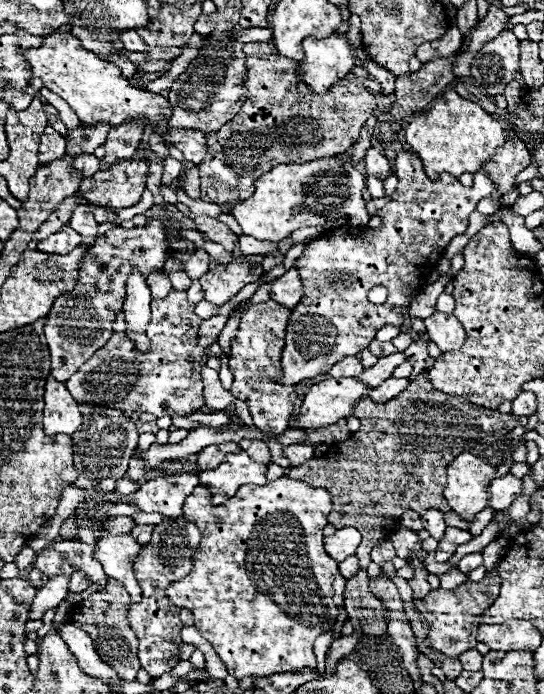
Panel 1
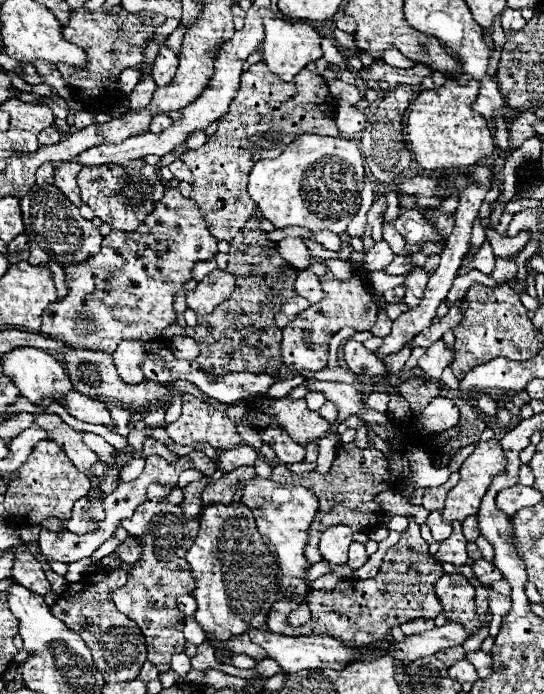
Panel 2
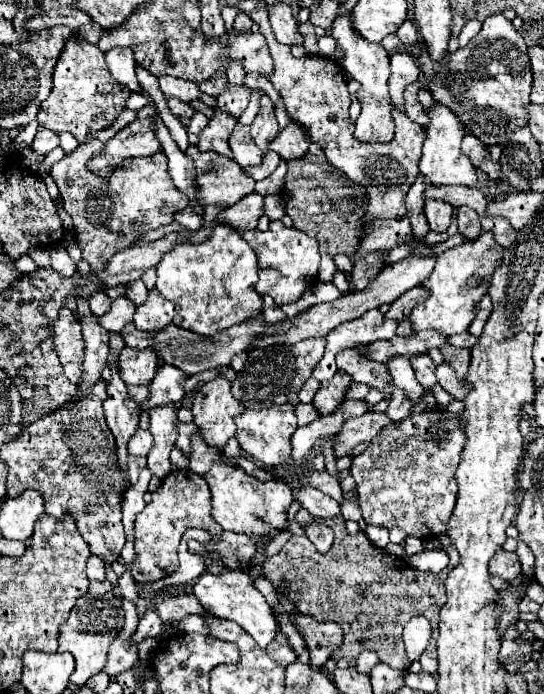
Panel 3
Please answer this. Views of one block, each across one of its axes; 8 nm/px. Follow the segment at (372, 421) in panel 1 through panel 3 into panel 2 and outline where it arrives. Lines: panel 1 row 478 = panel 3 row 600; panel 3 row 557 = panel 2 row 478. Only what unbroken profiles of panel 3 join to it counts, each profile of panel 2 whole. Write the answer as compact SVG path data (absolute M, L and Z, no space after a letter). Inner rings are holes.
M354 442L342 444L338 448L334 464L330 468L330 472L324 476L320 476L316 472L294 474L284 464L278 464L272 468L272 480L280 482L280 484L298 484L298 486L310 488L318 496L320 506L314 516L314 522L310 524L308 544L304 548L308 564L322 562L322 556L318 552L318 540L320 540L320 534L324 532L324 528L330 528L336 524L348 524L356 532L368 532L370 528L378 526L382 512L380 512L380 506L374 504L374 496L386 488L394 488L392 476L388 474L386 456L380 450L376 450L372 444L368 444L368 448L364 448L364 450L358 450ZM452 474L450 480L448 480L444 486L428 488L426 494L424 494L424 508L426 508L426 510L442 510L442 508L444 508L444 500L446 500L446 492L456 486L456 482L458 482L456 478L458 478L458 476Z

